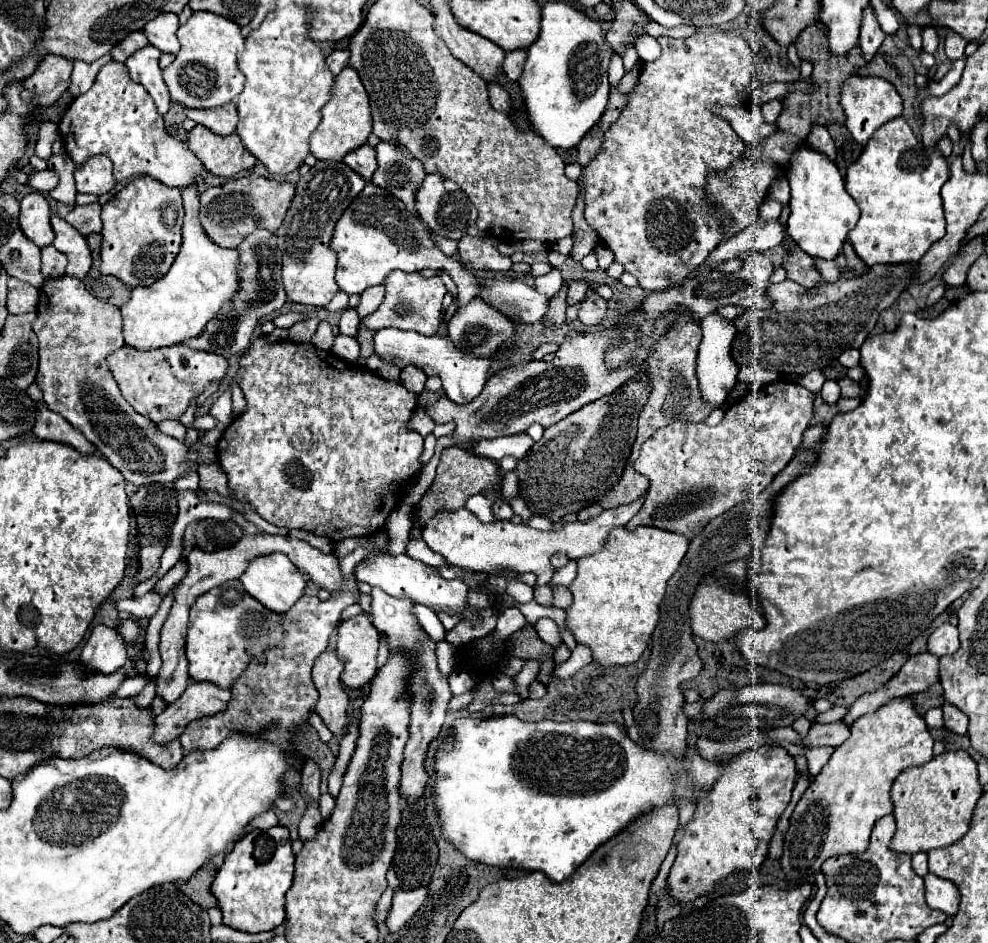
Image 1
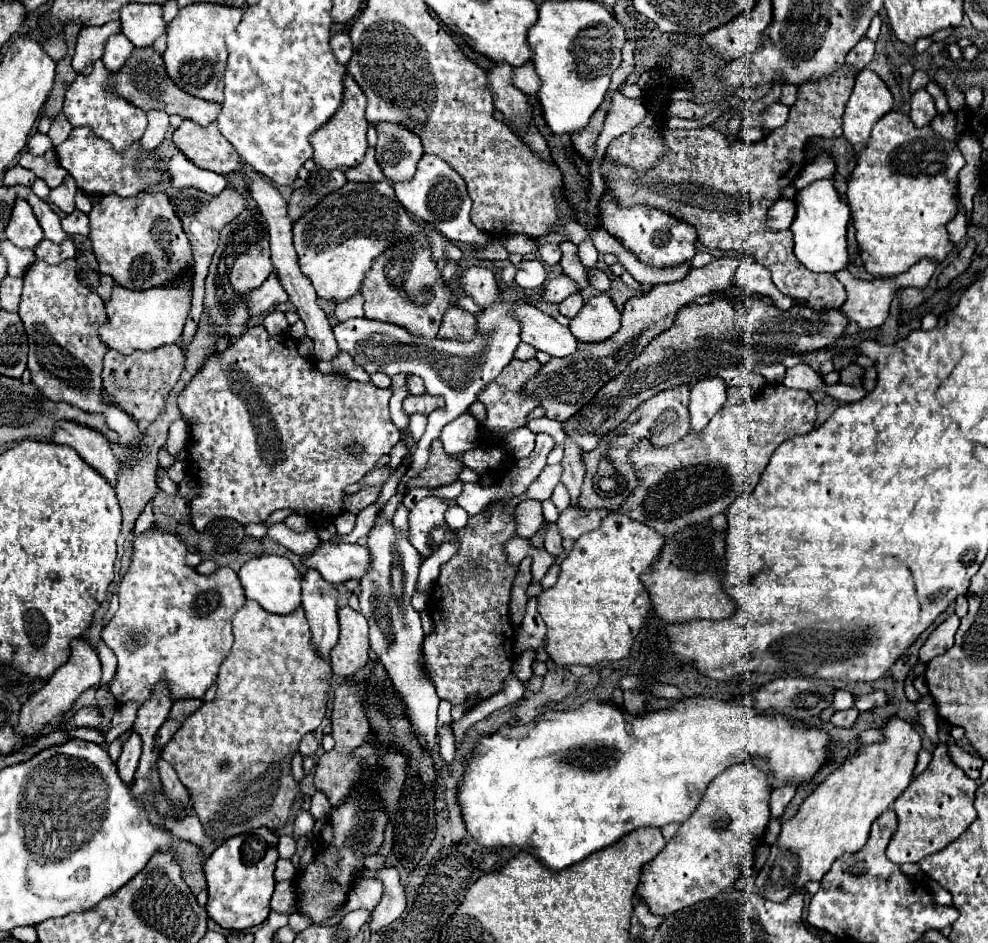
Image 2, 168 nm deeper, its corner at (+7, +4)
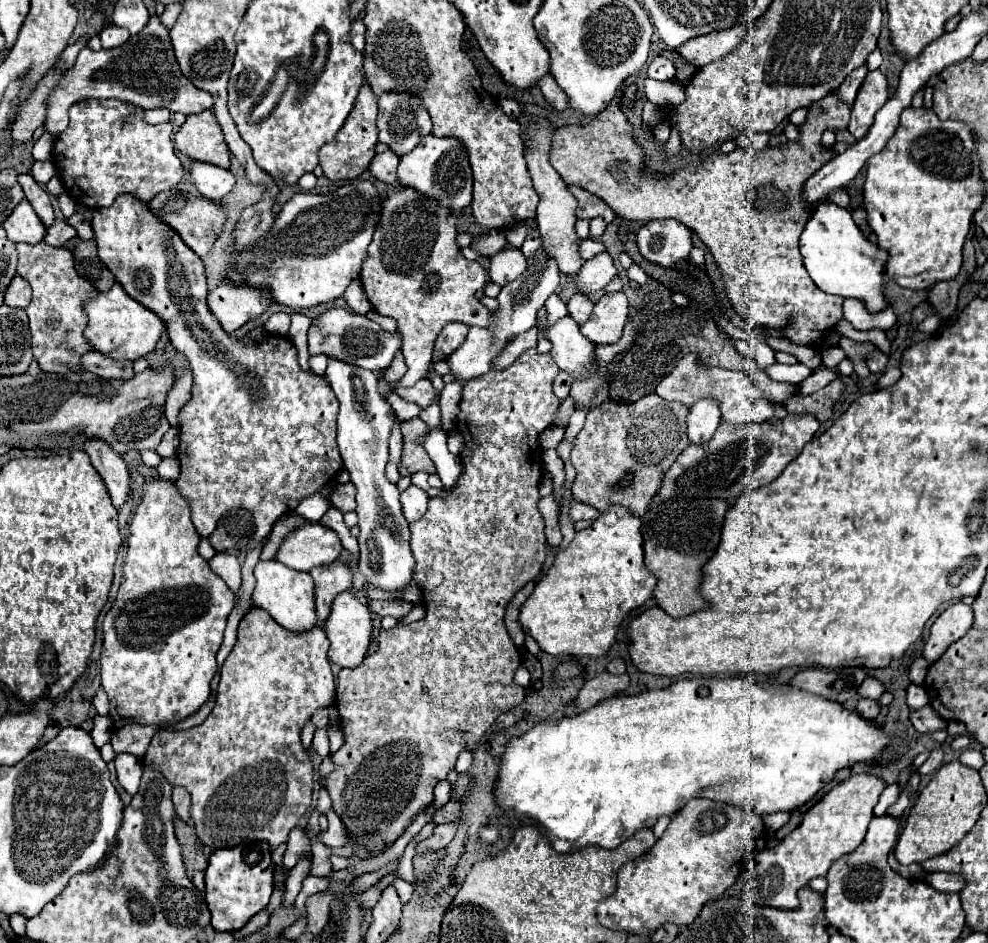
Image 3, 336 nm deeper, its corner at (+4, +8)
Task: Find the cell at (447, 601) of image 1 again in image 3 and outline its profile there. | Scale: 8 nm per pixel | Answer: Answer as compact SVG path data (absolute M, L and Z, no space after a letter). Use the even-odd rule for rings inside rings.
M307 521L301 529L289 533L285 537L285 541L279 547L275 559L281 561L283 565L289 565L291 569L297 569L297 571L311 571L313 567L329 567L329 565L333 565L341 555L343 555L343 545L341 545L339 535L335 531L319 525L319 523Z

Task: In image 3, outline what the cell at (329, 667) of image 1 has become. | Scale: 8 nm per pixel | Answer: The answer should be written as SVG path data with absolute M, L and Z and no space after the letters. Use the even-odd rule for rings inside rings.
M337 561L327 569L311 569L309 575L315 581L315 609L317 623L323 625L331 613L333 599L351 587L351 571L347 563Z

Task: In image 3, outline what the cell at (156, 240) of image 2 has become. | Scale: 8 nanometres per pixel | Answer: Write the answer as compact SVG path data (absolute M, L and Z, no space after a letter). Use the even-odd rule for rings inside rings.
M123 193L111 207L95 209L91 227L95 231L99 259L123 285L127 295L159 313L173 347L191 363L193 391L187 405L179 411L181 445L177 459L181 463L181 475L175 485L191 505L193 525L201 537L209 537L225 511L247 509L253 513L255 539L263 541L285 511L293 511L301 499L311 497L343 471L343 459L335 445L339 401L331 385L325 377L299 367L295 345L287 337L263 333L259 339L245 341L225 333L207 305L203 261L185 245L175 229L151 213L147 201Z

